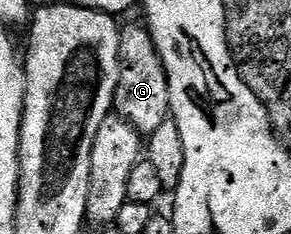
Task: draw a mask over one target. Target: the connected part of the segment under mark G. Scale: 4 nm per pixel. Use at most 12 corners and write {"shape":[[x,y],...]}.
{"shape":[[141,21],[123,25],[117,117],[143,136],[170,117],[162,57]]}

